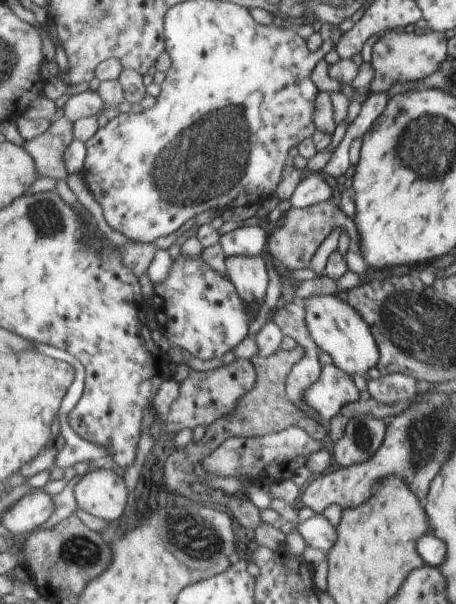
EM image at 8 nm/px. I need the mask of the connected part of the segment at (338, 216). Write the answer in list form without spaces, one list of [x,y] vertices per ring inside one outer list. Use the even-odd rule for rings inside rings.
[[[331,197],[327,202],[320,202],[302,209],[289,209],[285,212],[284,217],[277,226],[270,227],[268,244],[265,250],[270,253],[273,258],[277,258],[281,264],[287,266],[288,270],[294,271],[300,268],[308,268],[310,260],[313,258],[317,248],[335,228],[343,227],[350,235],[352,247],[359,248],[359,233],[356,222],[343,211],[335,203],[335,199]]]

